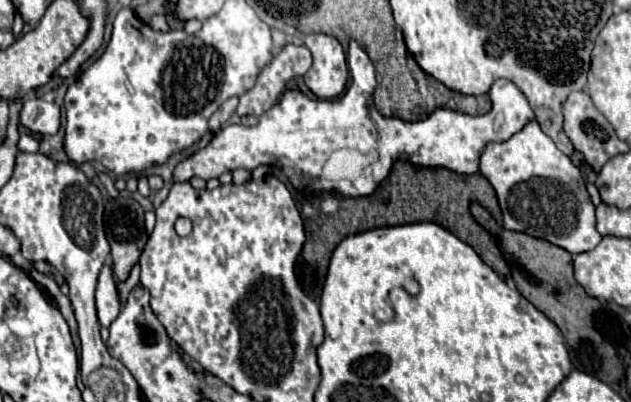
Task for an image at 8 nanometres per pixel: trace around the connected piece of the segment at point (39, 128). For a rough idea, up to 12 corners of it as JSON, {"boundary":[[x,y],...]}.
{"boundary":[[26,98],[20,124],[34,134],[56,134],[60,108]]}

